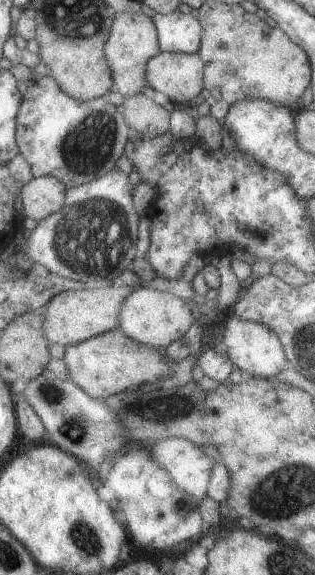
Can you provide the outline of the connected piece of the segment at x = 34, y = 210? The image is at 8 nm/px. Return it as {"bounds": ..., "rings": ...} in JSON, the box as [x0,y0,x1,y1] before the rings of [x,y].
{"bounds":[21,175,67,222],"rings":[[[50,175],[34,177],[25,183],[21,194],[23,215],[39,222],[62,210],[67,199],[67,188],[62,179]]]}

